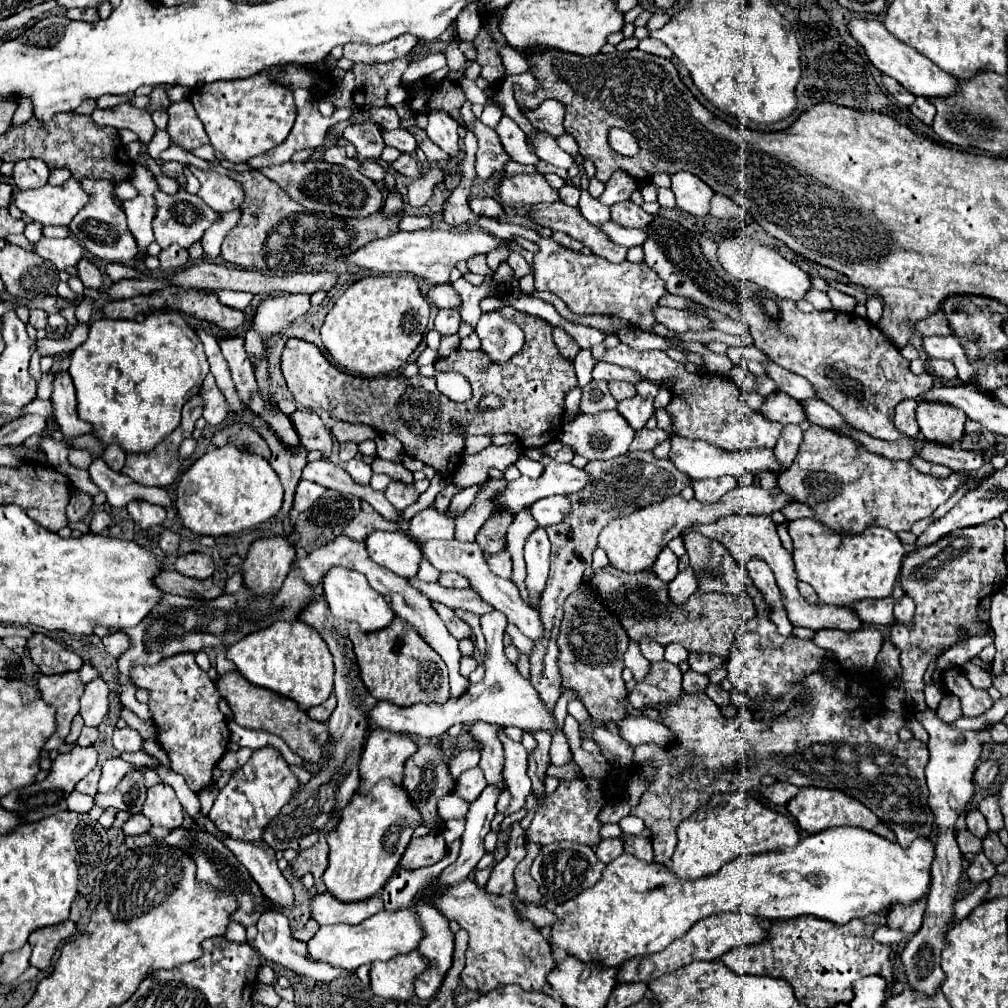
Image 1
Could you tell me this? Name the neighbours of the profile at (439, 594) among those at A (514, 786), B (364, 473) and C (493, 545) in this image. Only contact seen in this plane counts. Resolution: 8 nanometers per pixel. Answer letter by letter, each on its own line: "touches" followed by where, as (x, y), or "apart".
A: apart
B: apart
C: apart

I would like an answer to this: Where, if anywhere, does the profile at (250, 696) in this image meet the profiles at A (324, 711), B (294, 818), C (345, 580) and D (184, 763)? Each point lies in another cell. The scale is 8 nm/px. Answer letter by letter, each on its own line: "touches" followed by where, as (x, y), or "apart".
A: touches (314, 719)
B: touches (329, 738)
C: apart
D: touches (216, 689)

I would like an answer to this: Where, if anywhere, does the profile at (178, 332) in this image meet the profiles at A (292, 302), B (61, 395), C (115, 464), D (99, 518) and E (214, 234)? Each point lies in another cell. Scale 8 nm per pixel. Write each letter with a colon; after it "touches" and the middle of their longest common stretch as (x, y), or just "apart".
A: apart
B: touches (77, 404)
C: touches (117, 445)
D: apart
E: apart

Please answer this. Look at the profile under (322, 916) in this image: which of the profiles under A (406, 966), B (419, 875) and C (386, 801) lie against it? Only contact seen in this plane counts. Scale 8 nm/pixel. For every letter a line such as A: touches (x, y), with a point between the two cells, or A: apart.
A: apart
B: touches (382, 900)
C: touches (350, 902)

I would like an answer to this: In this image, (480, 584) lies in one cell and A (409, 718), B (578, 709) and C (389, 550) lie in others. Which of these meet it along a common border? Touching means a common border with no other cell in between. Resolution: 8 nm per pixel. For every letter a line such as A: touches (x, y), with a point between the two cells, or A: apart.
A: touches (502, 613)
B: apart
C: touches (418, 546)

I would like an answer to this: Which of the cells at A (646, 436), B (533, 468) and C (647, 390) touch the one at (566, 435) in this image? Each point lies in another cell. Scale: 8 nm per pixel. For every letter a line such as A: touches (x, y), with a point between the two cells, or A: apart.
A: touches (631, 441)
B: apart
C: touches (625, 419)

